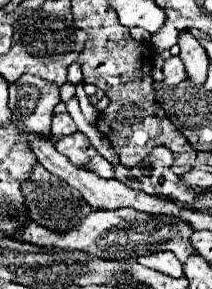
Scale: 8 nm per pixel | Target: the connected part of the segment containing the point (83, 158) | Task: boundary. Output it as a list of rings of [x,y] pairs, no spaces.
[[[81,132],[63,136],[61,140],[55,142],[55,148],[57,148],[57,152],[61,152],[63,156],[67,156],[75,166],[81,166],[81,168],[87,168],[89,160],[97,156],[97,150],[89,144],[87,136],[81,134]]]

